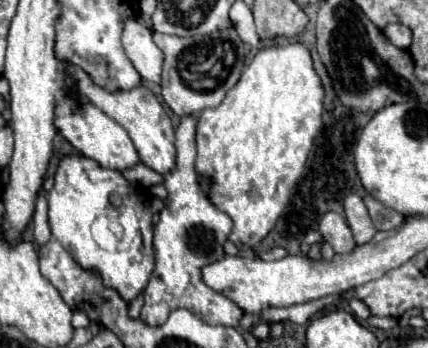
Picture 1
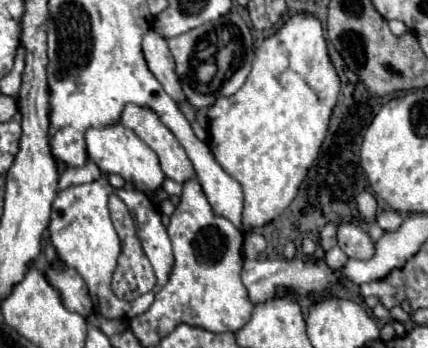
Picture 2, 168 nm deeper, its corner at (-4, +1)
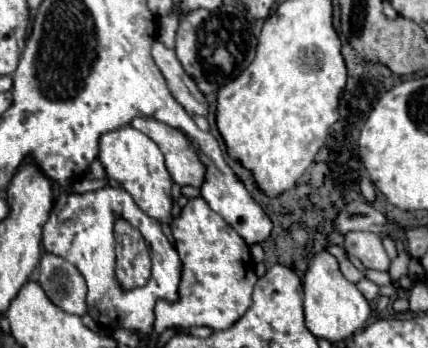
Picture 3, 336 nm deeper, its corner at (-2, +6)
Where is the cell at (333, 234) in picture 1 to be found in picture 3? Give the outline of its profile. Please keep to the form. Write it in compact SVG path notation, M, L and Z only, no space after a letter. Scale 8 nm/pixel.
M350 232L346 234L344 248L348 254L356 256L366 268L386 272L390 266L390 258L382 246L382 238L370 232Z

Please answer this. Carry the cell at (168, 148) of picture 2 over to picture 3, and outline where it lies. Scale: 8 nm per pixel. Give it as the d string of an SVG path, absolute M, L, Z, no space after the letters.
M134 118L132 128L144 132L158 144L166 158L166 168L176 184L194 188L200 188L204 184L206 166L202 164L190 140L180 130L152 118Z

